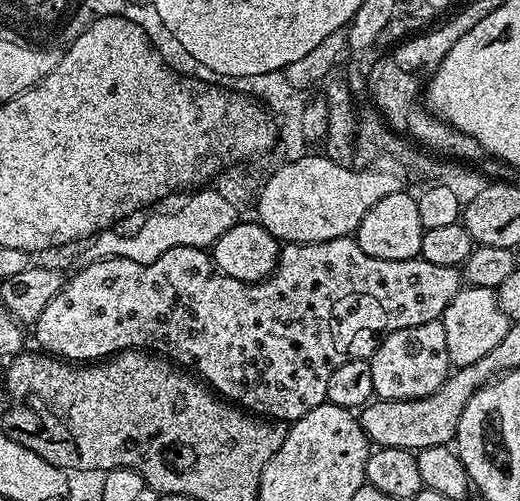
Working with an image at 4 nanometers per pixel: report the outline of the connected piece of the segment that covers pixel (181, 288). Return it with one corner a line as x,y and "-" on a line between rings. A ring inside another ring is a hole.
346,237
344,239
332,239
331,241
319,241
318,243
286,243
281,248
281,255
277,258
277,268
274,269
273,274
268,279
263,280
261,283
240,283
235,281
235,277
227,277
220,273
212,273
208,275
205,272
205,263
207,267
207,255
204,250
195,247
179,247
169,249
167,253
164,253
157,261
153,261
151,264
139,264
136,261
127,259
111,258
97,260
91,265
87,265
86,268
81,270
74,270
68,278
64,280
62,287
47,303
47,309
43,309
43,313
39,313
36,323
32,324
31,335
37,338
36,346
40,348
42,352
56,355
60,358
70,361
101,361
106,357
112,357
119,351
131,351
134,349
148,349
153,353
160,353
162,356
168,357
174,364
180,365
182,368
188,369
190,372
196,373
218,396
224,397
228,402
258,416
268,417
273,421
292,421
303,417
311,409
315,409
319,404
326,402
325,394
327,393
327,381
331,381
331,373
335,373
335,369
339,369
339,365
347,365
347,361
355,361
356,359
369,359
376,353
377,347
381,344
381,340
385,336
395,333
399,329
411,329
411,325
427,325
427,321
435,321
440,319
441,314
447,309
447,305
454,297
457,296
457,292
461,290
463,286
463,275
458,268
444,267
443,265
431,265
431,261
422,259
420,257
416,259
380,259
379,257
371,257
367,253
363,253
363,249
359,249
356,238

